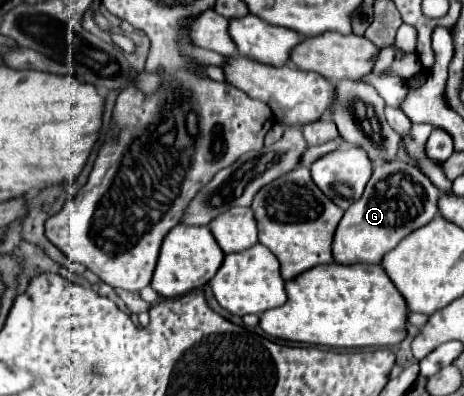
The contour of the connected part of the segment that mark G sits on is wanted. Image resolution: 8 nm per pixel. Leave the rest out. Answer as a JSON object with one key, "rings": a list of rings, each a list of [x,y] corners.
{"rings":[[[394,161],[394,163],[382,163],[374,167],[374,173],[366,185],[364,195],[344,213],[336,235],[334,235],[334,243],[332,243],[332,255],[336,263],[342,265],[356,265],[356,263],[382,263],[382,257],[392,251],[404,237],[408,237],[408,233],[424,227],[426,223],[430,223],[436,215],[438,215],[438,199],[440,199],[440,191],[436,189],[436,185],[420,171],[418,165],[406,163],[406,161]]]}

